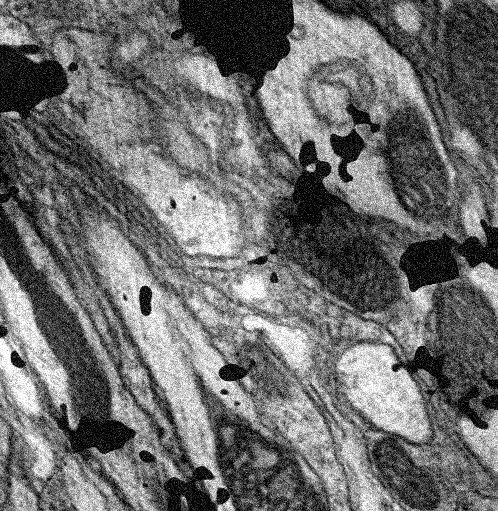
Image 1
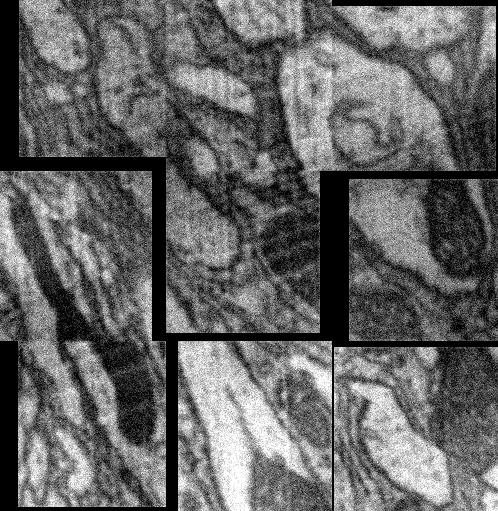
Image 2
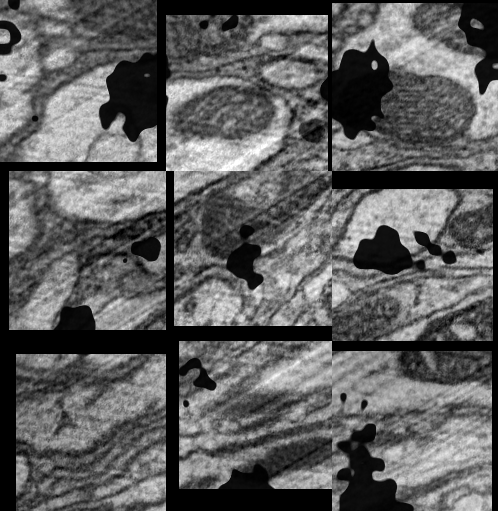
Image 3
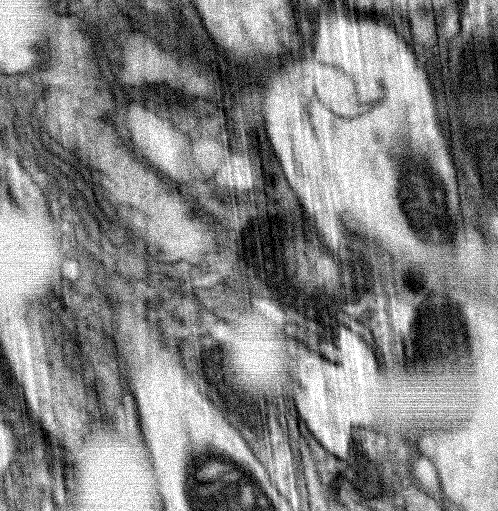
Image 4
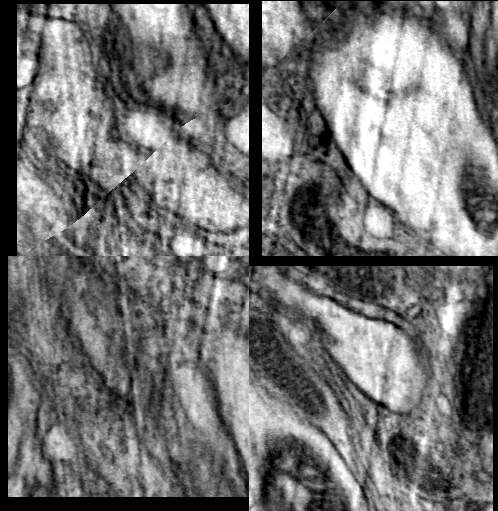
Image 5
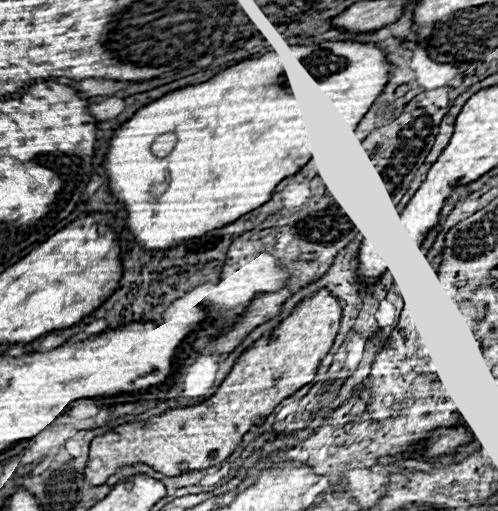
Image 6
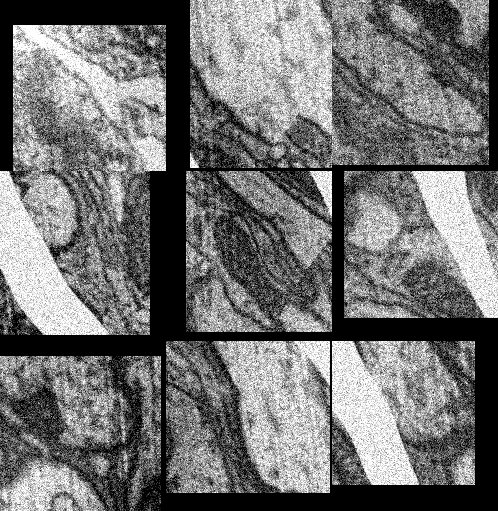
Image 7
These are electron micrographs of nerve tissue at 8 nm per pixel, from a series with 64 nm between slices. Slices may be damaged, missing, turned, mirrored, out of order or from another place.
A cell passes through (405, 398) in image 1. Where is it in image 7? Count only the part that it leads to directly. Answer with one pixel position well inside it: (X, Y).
(44, 203)

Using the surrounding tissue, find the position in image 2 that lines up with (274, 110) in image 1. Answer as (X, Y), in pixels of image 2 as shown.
(300, 136)

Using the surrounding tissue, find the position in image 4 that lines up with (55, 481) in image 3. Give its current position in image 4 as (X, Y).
(22, 98)

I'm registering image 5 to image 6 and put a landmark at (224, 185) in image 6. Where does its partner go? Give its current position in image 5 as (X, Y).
(383, 155)

